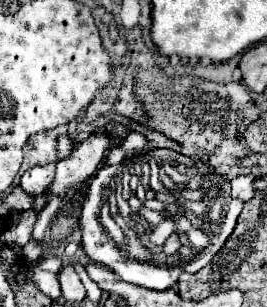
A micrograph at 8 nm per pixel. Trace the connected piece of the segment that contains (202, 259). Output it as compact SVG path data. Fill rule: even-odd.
M88 186L88 192L86 192L86 196L80 204L82 204L82 212L80 212L82 250L88 256L88 260L94 262L94 264L110 268L116 276L120 276L122 280L126 280L130 284L146 286L146 288L152 288L152 290L168 290L168 288L176 286L178 276L180 276L182 270L194 274L206 266L210 262L210 258L215 256L218 250L222 248L226 238L230 236L230 232L233 232L244 206L244 202L241 200L231 198L228 200L228 208L226 208L228 211L224 210L223 222L220 225L219 232L212 236L209 248L202 249L198 255L190 254L186 250L186 252L178 252L174 256L168 256L168 254L164 254L164 250L154 248L148 242L148 236L136 236L136 232L130 230L130 228L120 230L116 236L112 232L106 232L102 222L100 222L100 210L102 210L102 204L104 204L104 196L102 194L90 196L90 186ZM158 252L162 252L162 254L158 254Z

